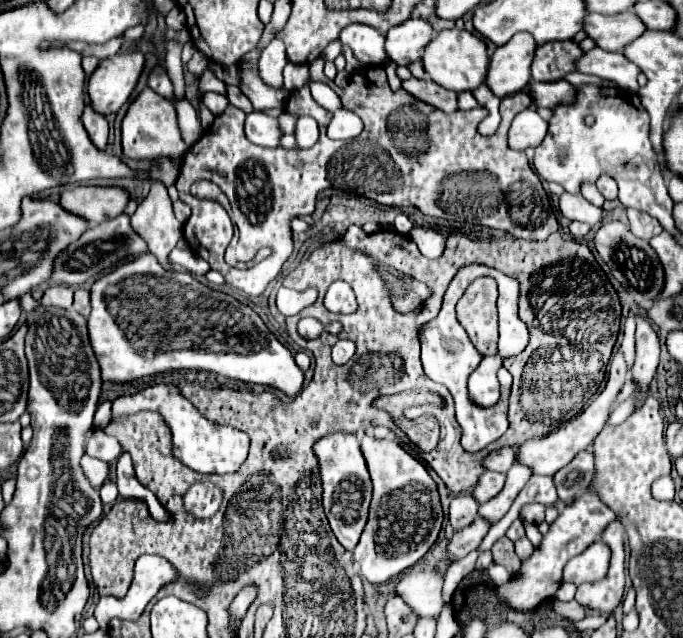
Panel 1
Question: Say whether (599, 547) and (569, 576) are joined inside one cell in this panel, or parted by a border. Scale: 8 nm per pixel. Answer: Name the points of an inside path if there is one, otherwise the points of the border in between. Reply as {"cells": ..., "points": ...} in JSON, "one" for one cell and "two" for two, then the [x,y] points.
{"cells":"one","points":[[580,562]]}

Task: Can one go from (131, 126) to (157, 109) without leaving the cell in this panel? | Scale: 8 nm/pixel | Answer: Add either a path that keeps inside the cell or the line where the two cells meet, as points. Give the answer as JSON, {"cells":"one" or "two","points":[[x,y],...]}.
{"cells":"one","points":[[140,112]]}

